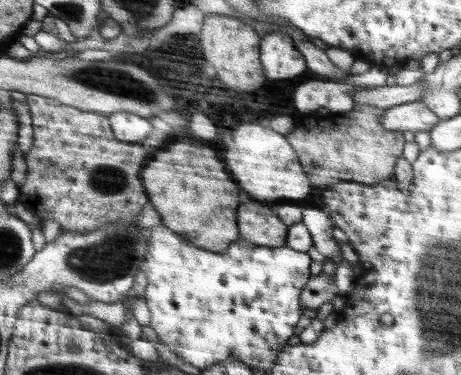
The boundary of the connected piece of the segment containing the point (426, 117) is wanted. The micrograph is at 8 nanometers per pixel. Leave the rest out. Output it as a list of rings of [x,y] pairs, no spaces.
[[[408,102],[386,109],[380,124],[384,130],[410,130],[421,136],[422,132],[435,128],[439,124],[439,118],[422,102]]]

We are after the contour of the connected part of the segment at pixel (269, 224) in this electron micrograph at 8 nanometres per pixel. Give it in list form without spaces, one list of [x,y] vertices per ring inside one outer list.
[[[248,202],[244,210],[240,210],[240,234],[257,246],[284,246],[289,233],[287,223],[262,204]]]

